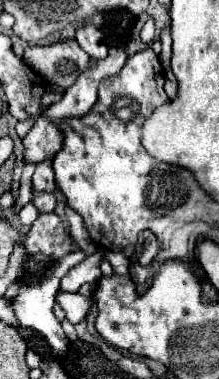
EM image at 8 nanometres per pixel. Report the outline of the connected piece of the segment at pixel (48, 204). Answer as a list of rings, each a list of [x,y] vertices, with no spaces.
[[[31,188],[31,202],[37,206],[39,212],[53,212],[55,210],[55,196],[49,192],[35,192],[35,188]]]

